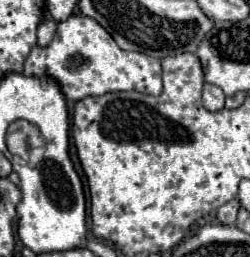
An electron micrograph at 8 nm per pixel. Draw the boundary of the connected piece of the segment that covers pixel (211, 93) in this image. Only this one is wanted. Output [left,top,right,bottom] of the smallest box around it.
[203,83,225,111]

